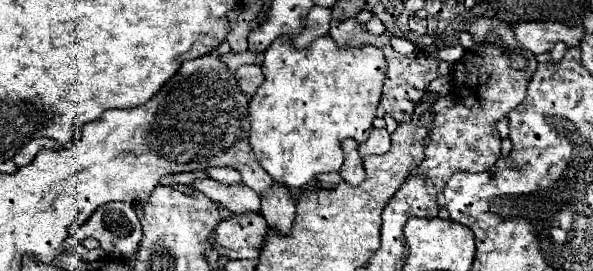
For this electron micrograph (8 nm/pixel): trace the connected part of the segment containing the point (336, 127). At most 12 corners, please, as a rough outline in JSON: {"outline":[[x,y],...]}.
{"outline":[[378,48],[264,52],[250,146],[288,190],[372,132]]}

